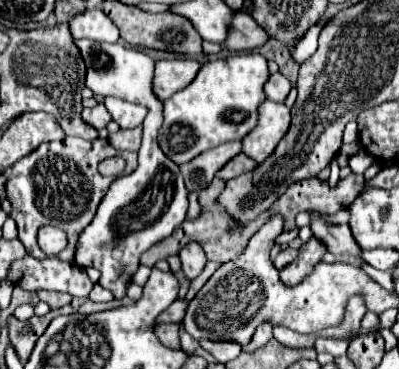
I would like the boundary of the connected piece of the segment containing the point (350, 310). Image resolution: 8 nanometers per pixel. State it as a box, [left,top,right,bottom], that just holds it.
[323,296,367,340]

